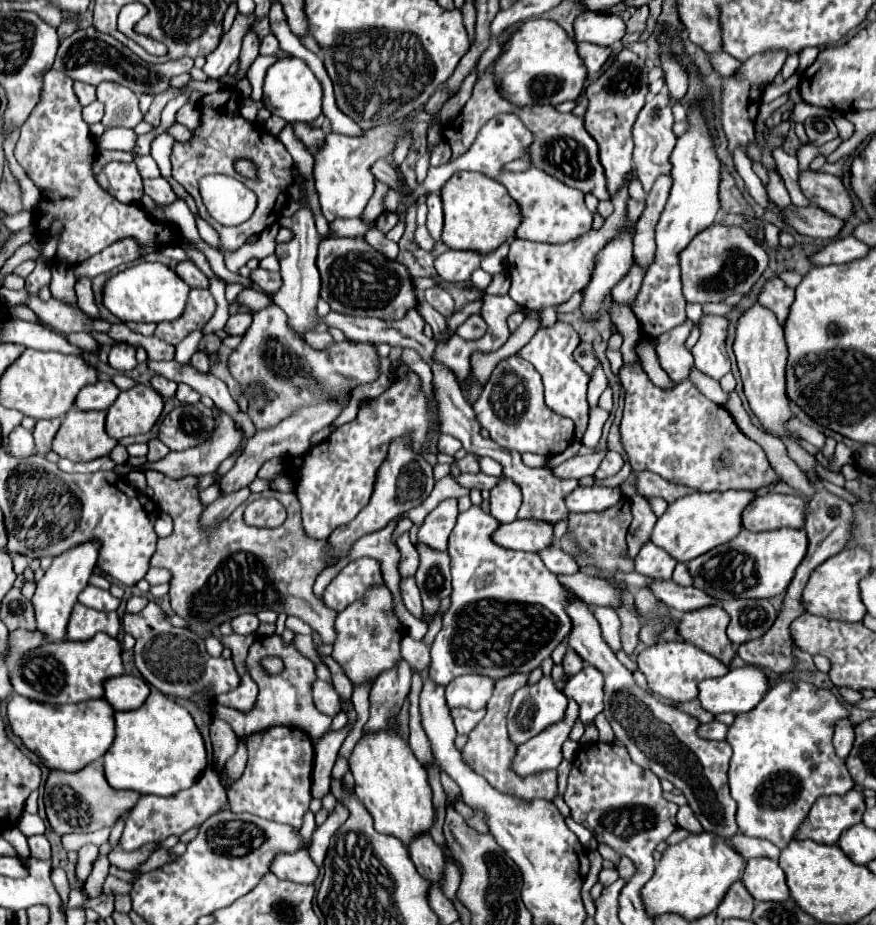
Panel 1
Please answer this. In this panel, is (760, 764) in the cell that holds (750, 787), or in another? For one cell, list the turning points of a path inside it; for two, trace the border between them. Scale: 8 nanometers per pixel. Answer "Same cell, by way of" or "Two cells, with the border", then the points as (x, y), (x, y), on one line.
Same cell, by way of (754, 772)

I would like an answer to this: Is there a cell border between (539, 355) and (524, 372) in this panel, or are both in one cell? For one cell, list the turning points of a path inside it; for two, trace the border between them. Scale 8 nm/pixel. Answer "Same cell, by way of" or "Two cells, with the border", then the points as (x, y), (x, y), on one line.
Two cells, with the border (518, 353), (518, 356), (530, 362), (540, 372), (548, 408), (551, 408), (556, 414), (571, 418), (575, 424), (575, 434)

